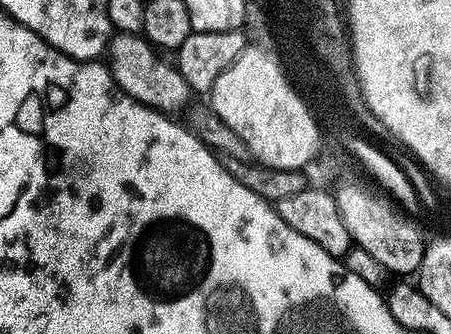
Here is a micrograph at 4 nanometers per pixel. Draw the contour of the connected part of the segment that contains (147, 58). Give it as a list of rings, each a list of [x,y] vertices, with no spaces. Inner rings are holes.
[[[112,34],[111,41],[107,44],[105,59],[109,64],[112,77],[115,78],[116,87],[139,103],[143,103],[147,107],[154,107],[155,110],[164,113],[175,113],[171,111],[177,110],[178,107],[186,108],[188,106],[187,98],[192,98],[193,92],[188,87],[185,77],[181,77],[177,68],[165,65],[157,57],[155,48],[142,34]]]

